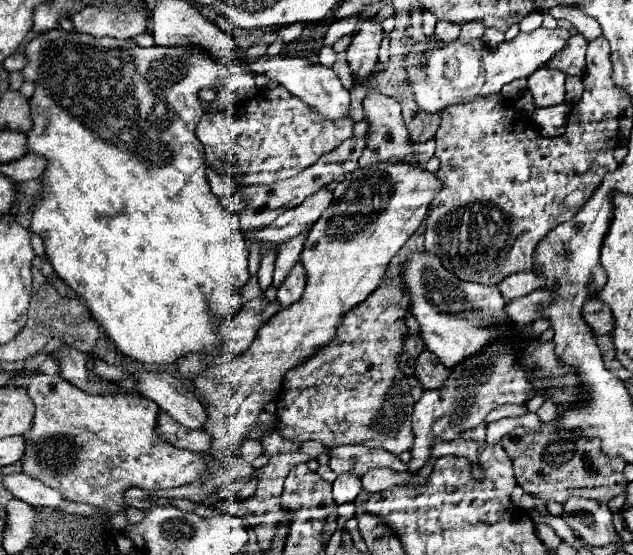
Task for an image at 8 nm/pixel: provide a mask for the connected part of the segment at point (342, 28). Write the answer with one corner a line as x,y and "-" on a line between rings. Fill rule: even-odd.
351,16
351,18
343,18
339,22
333,22
325,34
325,44
327,46
333,46
341,36
347,36
347,34
353,34
355,28
357,28
357,22
359,22
359,16

